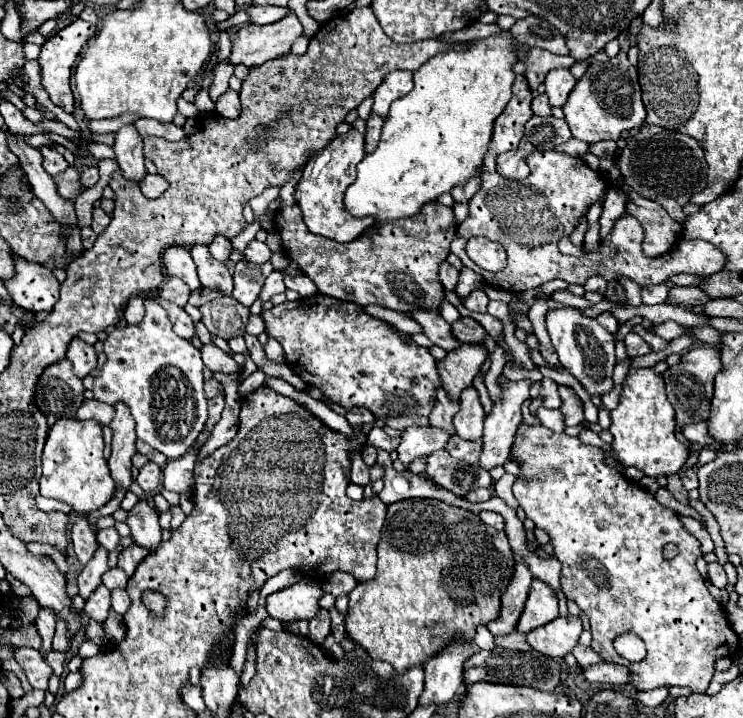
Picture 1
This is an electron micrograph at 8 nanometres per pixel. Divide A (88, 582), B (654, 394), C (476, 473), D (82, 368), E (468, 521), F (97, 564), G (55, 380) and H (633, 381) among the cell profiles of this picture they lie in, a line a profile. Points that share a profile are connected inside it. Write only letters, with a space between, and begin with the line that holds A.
A F
B H
C
D
E
G

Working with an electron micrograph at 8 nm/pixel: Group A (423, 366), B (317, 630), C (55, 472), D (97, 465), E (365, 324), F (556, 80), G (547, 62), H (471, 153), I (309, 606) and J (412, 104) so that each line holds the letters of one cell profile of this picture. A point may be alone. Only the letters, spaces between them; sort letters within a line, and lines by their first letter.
A E
B
C D
F
G
H J
I

